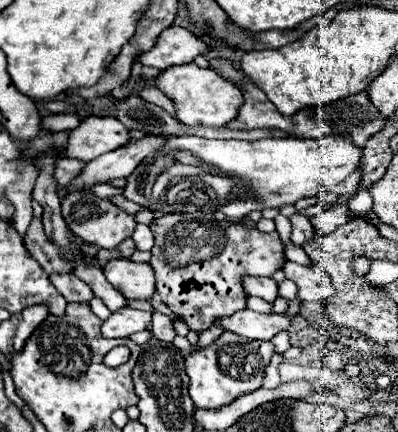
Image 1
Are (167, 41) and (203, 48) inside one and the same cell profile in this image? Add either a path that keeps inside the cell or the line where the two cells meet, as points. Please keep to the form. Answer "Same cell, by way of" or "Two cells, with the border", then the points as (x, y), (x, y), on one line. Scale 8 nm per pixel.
Same cell, by way of (185, 43)

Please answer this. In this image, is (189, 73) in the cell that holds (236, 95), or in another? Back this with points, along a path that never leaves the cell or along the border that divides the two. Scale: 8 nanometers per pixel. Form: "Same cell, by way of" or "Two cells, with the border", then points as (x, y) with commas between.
Same cell, by way of (207, 98)

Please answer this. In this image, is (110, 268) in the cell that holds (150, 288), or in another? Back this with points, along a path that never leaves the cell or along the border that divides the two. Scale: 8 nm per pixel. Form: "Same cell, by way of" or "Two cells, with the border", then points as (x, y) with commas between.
Same cell, by way of (130, 285)

